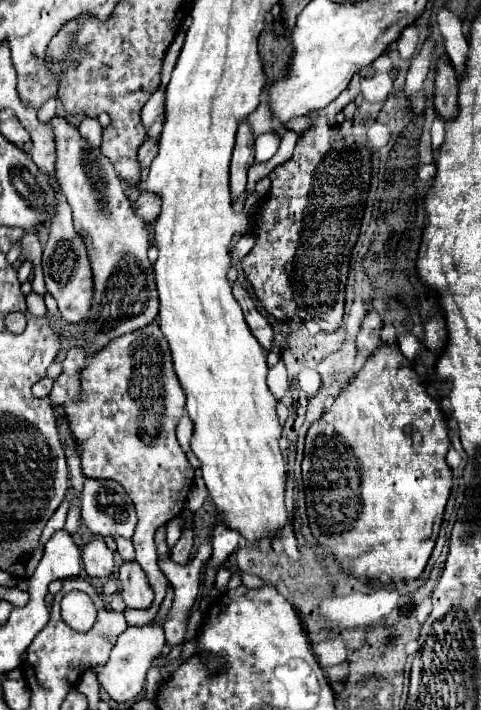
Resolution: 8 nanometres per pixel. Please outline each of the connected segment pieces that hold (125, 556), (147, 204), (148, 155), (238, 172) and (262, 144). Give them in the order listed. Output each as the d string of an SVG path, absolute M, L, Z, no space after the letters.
M122 536L116 540L118 546L118 554L122 556L122 560L134 560L134 546L132 540L122 540Z
M142 192L134 202L132 202L132 208L134 212L146 222L150 224L152 220L158 218L158 212L160 212L160 198L154 194L154 192Z
M146 140L140 146L140 150L138 150L138 164L140 164L140 168L148 168L156 154L158 154L158 144L154 140Z
M244 120L238 126L236 146L230 162L230 194L234 200L246 192L246 172L252 164L254 164L254 136Z
M260 134L256 138L256 162L266 162L276 154L278 136L276 134Z

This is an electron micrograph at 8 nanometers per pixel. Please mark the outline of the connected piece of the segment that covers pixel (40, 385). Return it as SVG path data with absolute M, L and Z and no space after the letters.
M45 377L42 380L38 380L34 386L32 386L32 394L36 396L36 398L46 398L53 386L53 380Z

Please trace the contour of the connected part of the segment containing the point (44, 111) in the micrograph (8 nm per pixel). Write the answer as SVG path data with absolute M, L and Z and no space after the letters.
M52 96L48 102L44 102L44 104L38 108L38 120L40 120L40 122L46 122L46 120L50 120L54 114L56 114L56 96Z

